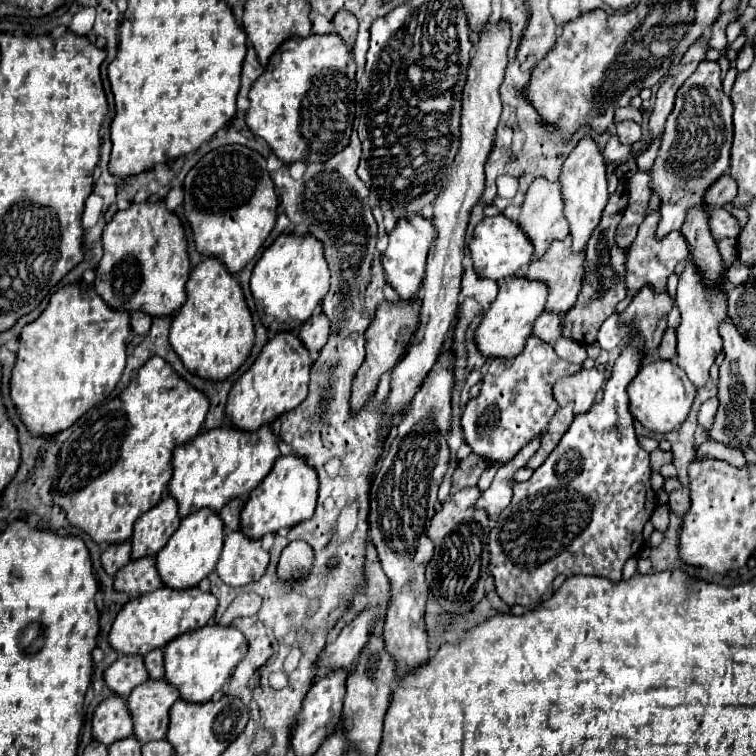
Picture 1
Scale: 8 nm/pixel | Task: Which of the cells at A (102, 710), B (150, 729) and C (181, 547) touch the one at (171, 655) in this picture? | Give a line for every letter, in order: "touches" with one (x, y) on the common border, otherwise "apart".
A: apart
B: touches (173, 685)
C: apart

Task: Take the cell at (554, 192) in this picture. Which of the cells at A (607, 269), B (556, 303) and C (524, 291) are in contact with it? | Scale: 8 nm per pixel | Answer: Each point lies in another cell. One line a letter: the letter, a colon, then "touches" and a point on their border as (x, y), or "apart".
A: apart
B: touches (550, 244)
C: apart

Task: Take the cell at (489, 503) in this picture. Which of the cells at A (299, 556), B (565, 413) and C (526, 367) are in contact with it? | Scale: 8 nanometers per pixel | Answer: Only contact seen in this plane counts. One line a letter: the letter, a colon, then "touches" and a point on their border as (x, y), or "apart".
A: apart
B: touches (536, 451)
C: touches (522, 447)

